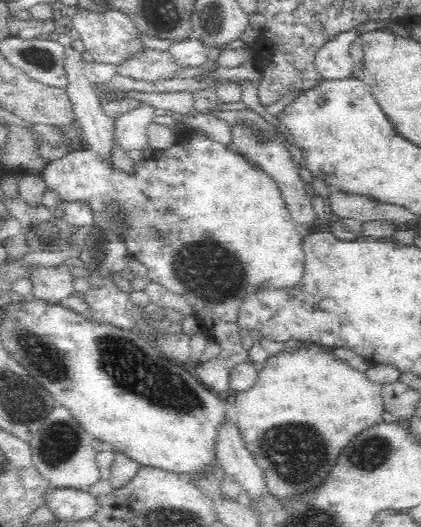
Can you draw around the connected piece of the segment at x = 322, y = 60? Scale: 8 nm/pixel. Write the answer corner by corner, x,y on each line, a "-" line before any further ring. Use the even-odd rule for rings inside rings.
353,28
349,31
337,34
335,38
323,44
323,46
317,51
314,58
314,66
325,80
345,80
345,78
351,78
358,74
356,69
358,65
352,60
354,55
351,54
349,48
351,48
351,44
356,42
360,36
361,33
359,29

